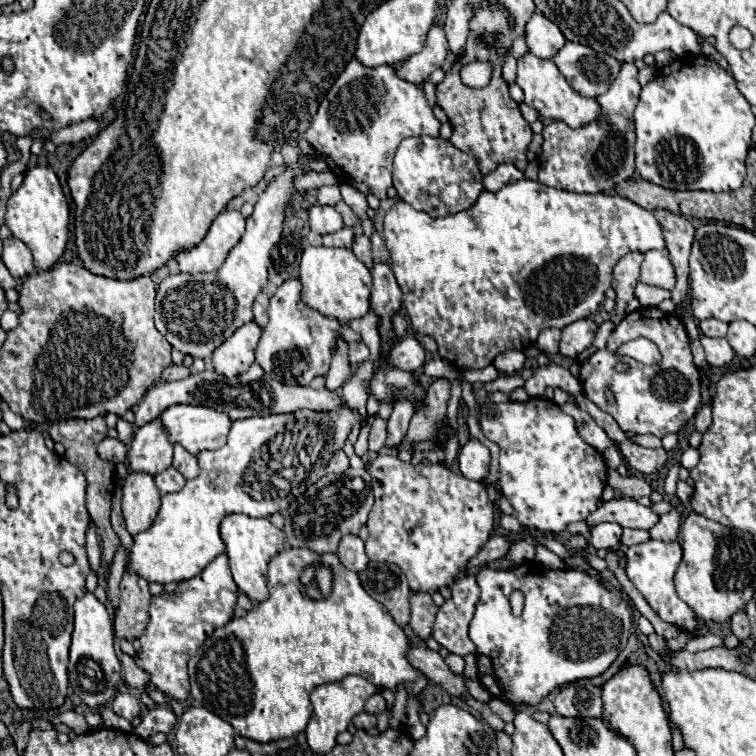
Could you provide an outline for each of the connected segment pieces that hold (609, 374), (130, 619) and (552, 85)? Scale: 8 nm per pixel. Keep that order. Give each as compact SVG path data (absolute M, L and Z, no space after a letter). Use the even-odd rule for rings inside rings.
M641 307L623 317L607 341L607 349L597 351L585 363L581 363L581 385L585 395L603 411L607 411L623 431L651 433L663 437L667 433L679 433L681 427L695 417L701 407L701 375L693 363L689 337L683 321L675 313L663 313L657 307ZM647 337L659 345L663 361L657 365L643 365L631 357L617 357L615 349L631 339ZM625 361L631 365L627 373L619 373L615 365ZM605 389L613 393L613 403L605 399Z
M125 567L121 579L121 605L115 613L115 635L133 641L139 637L149 621L149 601L151 593L147 581L129 567Z
M527 51L523 57L517 59L517 81L515 83L523 89L525 103L537 109L541 119L547 119L547 121L557 119L557 121L565 121L571 127L579 127L599 117L599 103L595 99L587 99L575 93L551 59L539 59L531 51Z

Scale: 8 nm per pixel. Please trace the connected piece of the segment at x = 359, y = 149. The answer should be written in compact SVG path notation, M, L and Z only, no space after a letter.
M351 59L327 91L303 137L323 155L339 183L347 183L365 195L373 193L385 199L391 187L393 155L399 143L413 135L437 137L439 127L441 123L435 119L419 85L397 77L391 65L365 67L361 61Z

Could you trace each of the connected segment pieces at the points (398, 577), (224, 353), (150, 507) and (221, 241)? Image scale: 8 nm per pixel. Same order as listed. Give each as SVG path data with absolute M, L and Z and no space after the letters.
M369 561L367 569L359 573L359 579L363 589L389 609L399 627L405 627L409 623L411 589L407 585L407 577L397 565Z
M255 321L239 327L211 355L215 371L225 377L243 375L255 361L255 347L259 343L259 337L261 337L261 327Z
M129 473L123 483L123 519L127 531L135 537L147 531L159 511L161 493L147 473Z
M223 211L213 219L207 235L195 247L175 255L181 273L197 275L217 271L227 259L229 251L239 243L245 233L245 219L239 211Z

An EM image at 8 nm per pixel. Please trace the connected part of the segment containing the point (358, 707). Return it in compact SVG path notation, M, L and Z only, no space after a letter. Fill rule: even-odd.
M349 675L339 683L327 683L327 685L317 687L311 693L311 703L313 703L315 713L305 729L307 743L309 743L311 751L317 755L327 755L337 745L337 735L347 731L347 727L355 715L363 713L363 705L373 693L377 693L377 687L357 675Z

